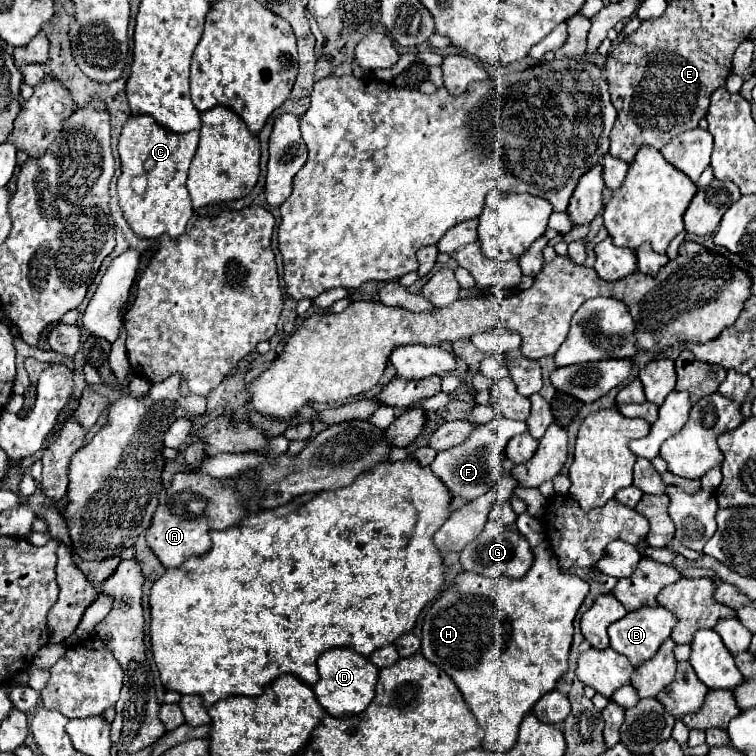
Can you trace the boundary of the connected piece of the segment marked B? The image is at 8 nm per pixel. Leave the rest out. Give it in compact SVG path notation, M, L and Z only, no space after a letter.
M647 607L647 609L635 611L635 613L627 613L623 619L615 621L615 623L609 627L611 647L613 647L617 653L625 655L625 657L631 661L633 667L639 667L639 665L643 665L645 661L649 661L649 659L657 653L657 649L661 647L661 643L663 643L665 639L671 637L671 631L673 631L675 625L677 625L675 615L673 615L671 611L667 611L667 609L663 609L663 607L655 607L655 609Z

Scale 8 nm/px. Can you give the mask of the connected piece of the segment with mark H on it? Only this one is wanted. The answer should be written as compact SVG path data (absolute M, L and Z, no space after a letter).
M547 543L535 547L533 553L535 561L531 573L521 579L487 579L483 575L463 571L423 617L423 657L439 665L453 679L479 727L485 731L483 749L493 753L505 753L515 745L521 719L543 695L553 691L557 681L567 673L567 657L573 641L573 619L589 593L587 581L559 569L555 553L551 553Z

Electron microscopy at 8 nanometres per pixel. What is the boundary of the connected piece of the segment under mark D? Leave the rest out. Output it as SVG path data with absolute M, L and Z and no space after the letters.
M337 647L337 649L325 651L317 659L317 667L319 667L321 679L313 685L313 691L329 715L333 715L333 717L357 717L373 701L379 669L375 669L375 665L371 665L371 661L367 657L355 653L349 647Z

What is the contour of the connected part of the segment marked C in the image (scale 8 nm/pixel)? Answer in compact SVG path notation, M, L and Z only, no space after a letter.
M131 115L119 139L121 177L117 181L119 207L125 221L139 239L157 239L167 233L177 239L193 215L191 199L185 187L191 159L199 145L199 131L171 133L157 125L151 115Z

